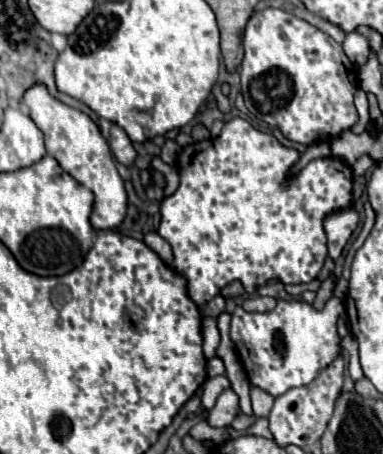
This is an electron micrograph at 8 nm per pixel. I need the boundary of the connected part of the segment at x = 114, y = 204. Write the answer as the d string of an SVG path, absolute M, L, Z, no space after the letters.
M35 83L29 87L21 99L21 103L29 109L31 119L37 123L37 127L45 135L45 147L51 157L57 159L57 163L73 175L81 185L93 191L95 205L91 213L91 225L93 229L111 229L117 227L127 211L127 195L123 187L123 179L117 173L117 167L113 163L109 145L105 137L101 135L97 123L85 115L79 109L73 109L61 101L57 101L43 83Z

